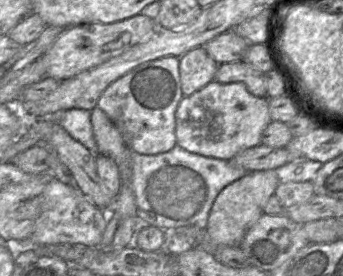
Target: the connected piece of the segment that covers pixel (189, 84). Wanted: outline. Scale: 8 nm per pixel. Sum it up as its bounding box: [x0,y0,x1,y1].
[179,47,218,96]

